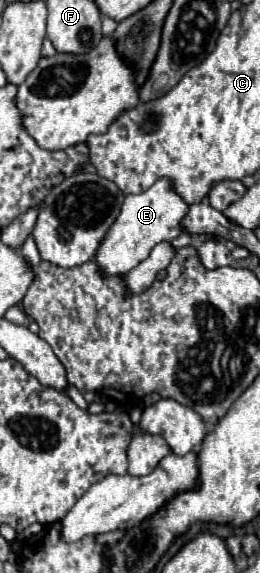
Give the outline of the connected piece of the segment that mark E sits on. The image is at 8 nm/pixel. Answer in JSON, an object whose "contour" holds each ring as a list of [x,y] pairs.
{"contour":[[[158,179],[148,191],[138,195],[126,195],[122,211],[114,225],[108,229],[106,237],[102,239],[94,261],[104,277],[124,277],[128,275],[138,263],[142,263],[152,247],[156,247],[162,241],[176,239],[182,229],[180,221],[184,213],[188,211],[188,205],[172,191],[172,185],[168,179]]]}

